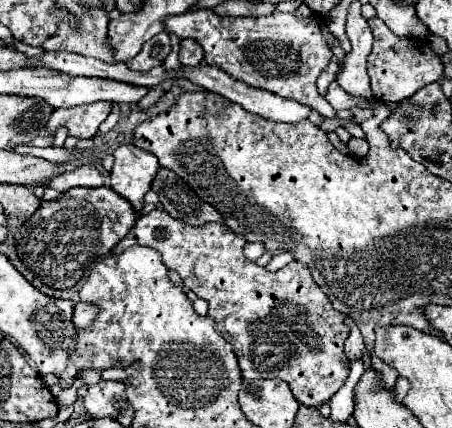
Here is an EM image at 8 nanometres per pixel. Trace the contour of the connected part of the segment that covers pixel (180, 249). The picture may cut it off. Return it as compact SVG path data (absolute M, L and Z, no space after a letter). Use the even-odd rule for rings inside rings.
M155 208L153 212L137 218L135 226L111 250L111 254L121 254L131 246L147 246L157 250L163 256L163 264L169 270L175 270L189 290L209 302L207 316L217 322L217 330L233 344L243 378L281 378L291 386L293 396L301 404L317 408L329 402L329 398L345 384L349 376L349 358L343 352L349 328L343 324L343 314L331 306L329 298L315 284L307 264L293 260L285 268L269 272L267 268L261 268L245 258L245 244L247 240L243 234L231 232L223 224L213 222L195 228L171 218L165 210Z

